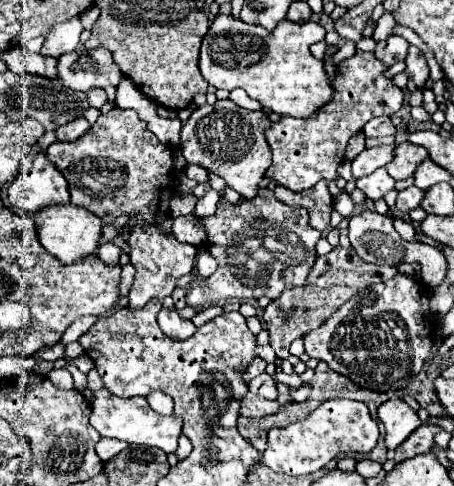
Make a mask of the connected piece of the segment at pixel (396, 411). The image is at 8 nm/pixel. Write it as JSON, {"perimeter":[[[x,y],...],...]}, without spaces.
{"perimeter":[[[397,397],[385,401],[379,407],[377,415],[383,421],[387,431],[385,433],[387,449],[395,449],[397,445],[401,445],[421,425],[419,415],[403,399],[397,399]]]}

